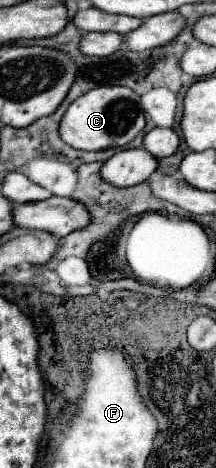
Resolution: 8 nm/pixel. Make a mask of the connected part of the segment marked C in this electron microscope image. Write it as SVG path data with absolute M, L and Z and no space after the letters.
M101 85L99 89L87 91L83 97L75 99L67 109L59 133L67 145L83 151L101 151L109 147L125 147L131 143L145 127L145 115L141 109L139 95L129 87Z

